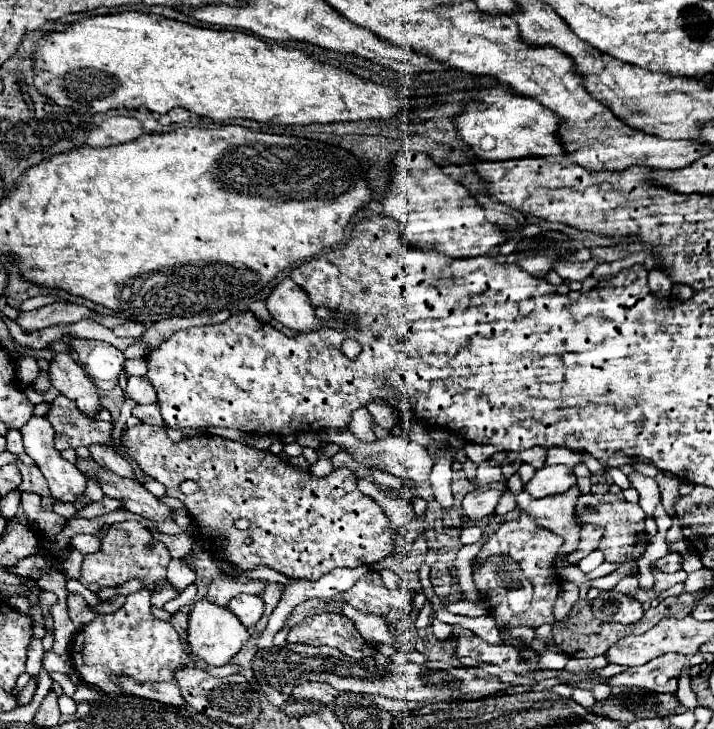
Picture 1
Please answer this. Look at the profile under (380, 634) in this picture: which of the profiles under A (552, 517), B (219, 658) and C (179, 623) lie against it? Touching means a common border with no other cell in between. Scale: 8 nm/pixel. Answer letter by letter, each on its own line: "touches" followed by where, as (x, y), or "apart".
A: apart
B: apart
C: apart

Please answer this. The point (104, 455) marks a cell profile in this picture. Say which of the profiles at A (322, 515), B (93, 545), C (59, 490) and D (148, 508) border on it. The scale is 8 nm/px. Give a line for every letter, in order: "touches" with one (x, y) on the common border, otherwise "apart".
A: touches (120, 453)
B: apart
C: apart
D: touches (110, 470)

